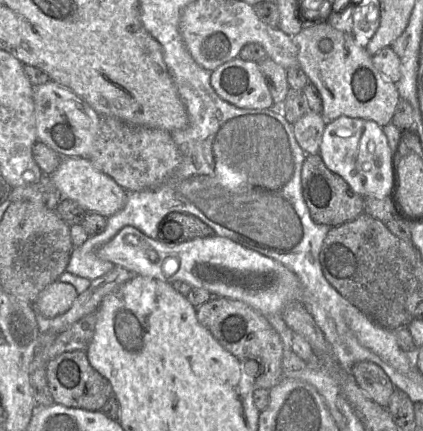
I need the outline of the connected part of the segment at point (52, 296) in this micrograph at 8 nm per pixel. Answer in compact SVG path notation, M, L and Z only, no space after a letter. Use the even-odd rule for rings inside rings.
M55 281L45 287L33 303L36 313L39 312L46 318L54 318L67 312L78 293L69 283Z

